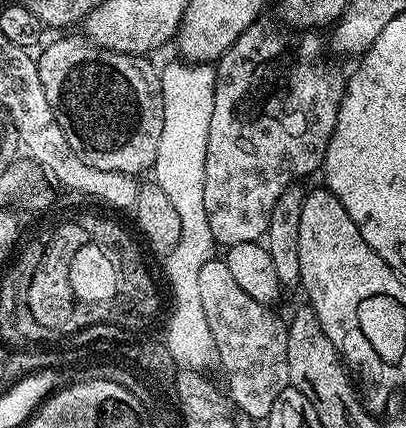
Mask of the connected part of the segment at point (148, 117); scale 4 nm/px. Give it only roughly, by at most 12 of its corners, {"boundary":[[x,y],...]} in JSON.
{"boundary":[[76,35],[36,59],[70,149],[156,166],[159,70]]}

